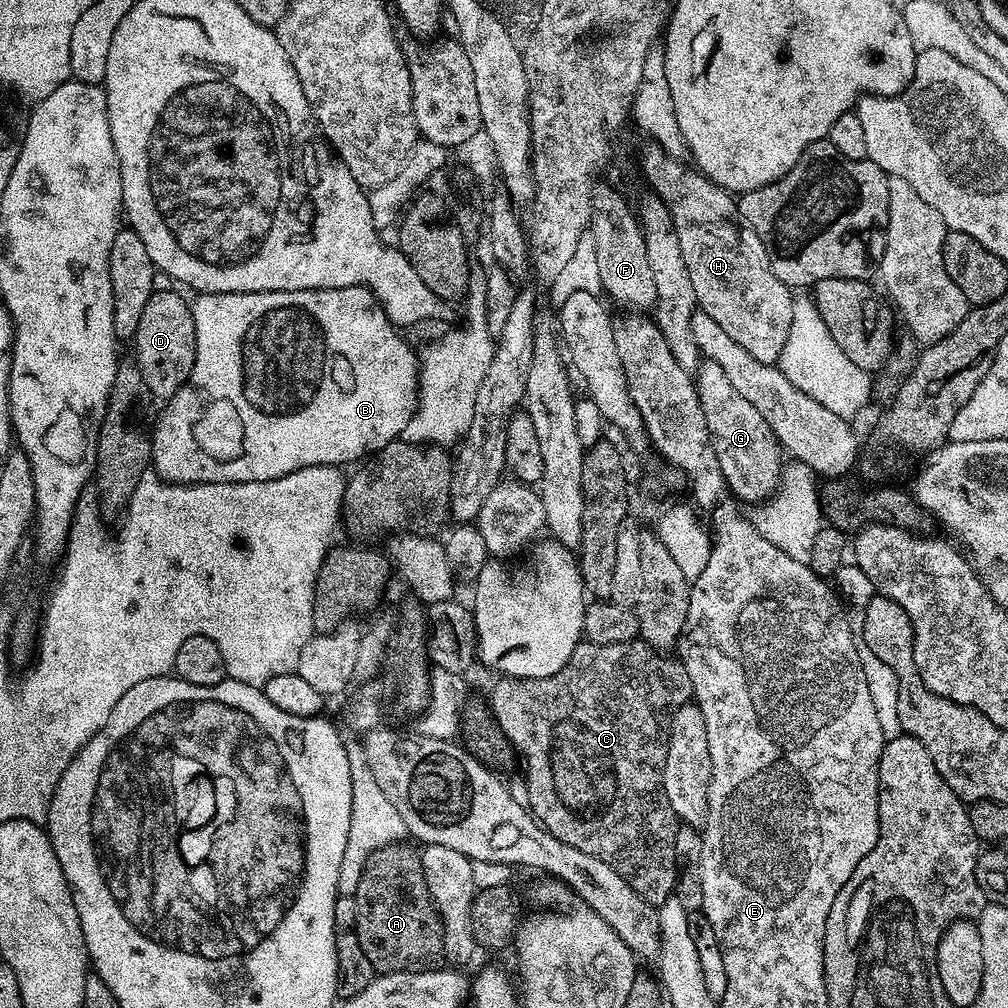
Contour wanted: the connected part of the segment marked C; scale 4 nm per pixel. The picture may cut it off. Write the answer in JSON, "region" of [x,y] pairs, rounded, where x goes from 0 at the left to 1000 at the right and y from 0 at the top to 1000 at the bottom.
{"region":[[[634,633],[620,639],[591,640],[576,637],[572,639],[569,649],[565,649],[562,661],[558,661],[558,665],[554,665],[554,669],[546,669],[542,673],[502,671],[493,674],[493,676],[493,679],[488,683],[488,703],[486,706],[500,731],[508,737],[509,743],[513,747],[520,746],[518,773],[525,784],[524,802],[529,811],[535,814],[541,823],[550,827],[550,831],[562,835],[562,839],[570,839],[572,843],[586,847],[589,851],[597,851],[597,855],[609,859],[609,863],[613,863],[613,867],[617,867],[617,871],[621,871],[621,875],[625,875],[625,879],[629,879],[629,883],[633,883],[633,887],[641,895],[654,899],[662,893],[668,892],[673,881],[673,872],[671,873],[673,858],[669,843],[669,827],[673,820],[673,814],[659,787],[659,761],[663,747],[663,727],[666,712],[677,699],[688,693],[685,669],[681,669],[681,665],[676,661],[674,654],[652,647],[640,635]]]}

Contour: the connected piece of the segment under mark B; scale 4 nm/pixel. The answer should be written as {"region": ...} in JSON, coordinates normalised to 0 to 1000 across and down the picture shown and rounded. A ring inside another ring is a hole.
{"region":[[[359,282],[343,284],[342,286],[313,286],[312,288],[292,288],[291,290],[207,290],[201,297],[202,317],[194,323],[194,354],[192,355],[192,367],[188,367],[188,375],[172,393],[158,406],[153,417],[151,426],[151,458],[150,463],[160,476],[169,480],[239,480],[240,478],[264,478],[275,476],[289,468],[295,468],[301,464],[324,464],[326,462],[352,461],[369,451],[370,448],[379,446],[387,438],[398,436],[403,427],[403,419],[413,409],[413,398],[417,383],[417,363],[415,360],[415,349],[412,349],[403,338],[397,334],[398,326],[389,321],[387,315],[381,310],[373,293]]]}

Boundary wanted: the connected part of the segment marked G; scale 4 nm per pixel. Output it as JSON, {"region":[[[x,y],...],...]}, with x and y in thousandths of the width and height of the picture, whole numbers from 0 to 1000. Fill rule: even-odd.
{"region":[[[695,356],[688,370],[692,399],[696,399],[696,411],[700,411],[700,423],[712,450],[712,462],[718,471],[721,487],[731,497],[753,502],[767,491],[774,482],[776,467],[776,445],[770,432],[760,423],[760,415],[752,411],[752,406],[740,399],[736,391],[720,376],[716,363],[707,357]]]}

